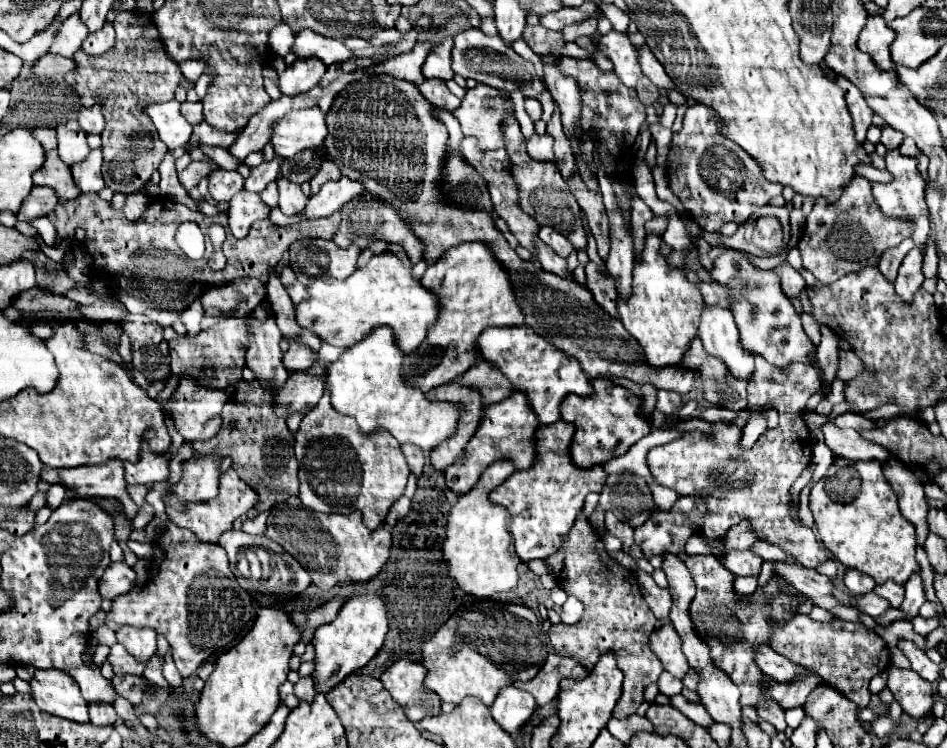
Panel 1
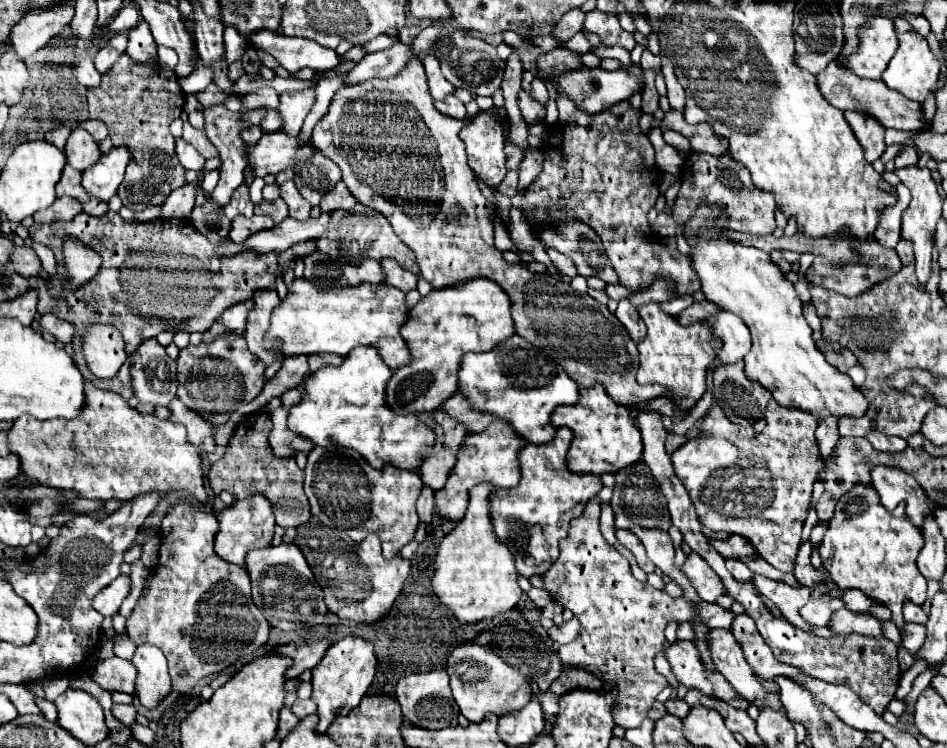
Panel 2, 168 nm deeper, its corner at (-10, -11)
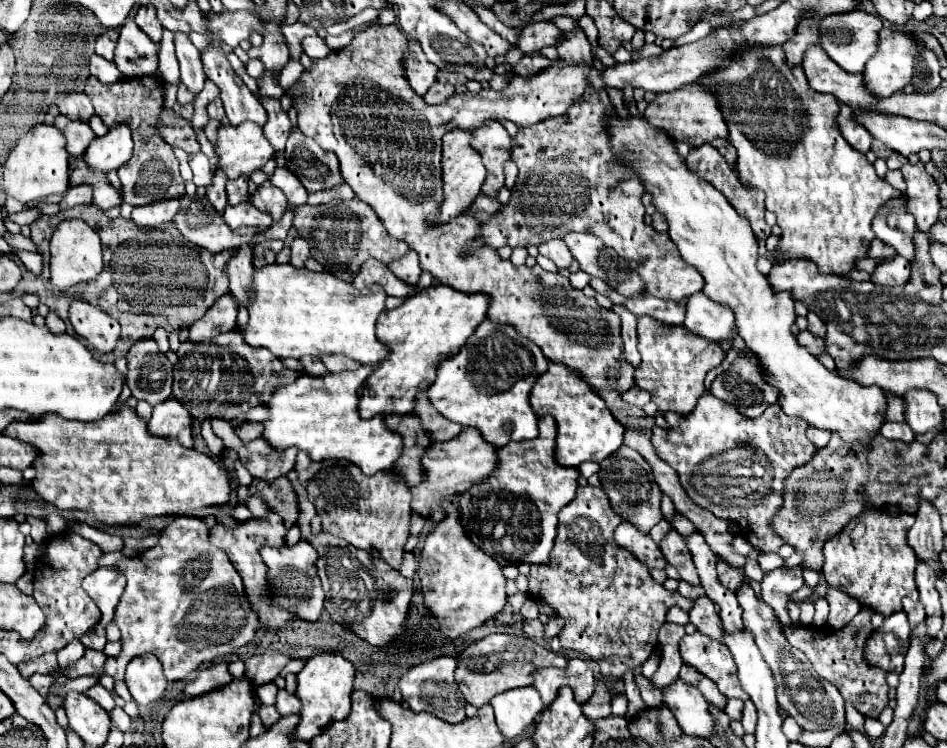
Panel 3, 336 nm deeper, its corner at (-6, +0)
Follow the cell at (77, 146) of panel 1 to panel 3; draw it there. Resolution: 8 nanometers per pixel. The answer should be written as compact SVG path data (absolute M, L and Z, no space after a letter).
M59 115L55 119L55 127L63 133L65 143L67 143L67 153L71 157L81 157L87 149L87 145L91 143L91 139L95 137L95 133L91 131L91 127L83 121L69 121L65 115Z

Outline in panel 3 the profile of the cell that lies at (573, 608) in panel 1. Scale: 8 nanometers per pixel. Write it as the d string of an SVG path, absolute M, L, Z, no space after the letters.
M535 619L535 621L525 621L525 633L527 633L529 637L533 637L535 641L541 641L541 639L545 637L545 625L543 625L539 619Z

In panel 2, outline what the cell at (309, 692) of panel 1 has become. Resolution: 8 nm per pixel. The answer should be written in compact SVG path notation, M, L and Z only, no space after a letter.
M295 700L295 704L291 706L291 712L297 716L297 718L305 718L309 714L315 714L317 708L313 704L313 700Z

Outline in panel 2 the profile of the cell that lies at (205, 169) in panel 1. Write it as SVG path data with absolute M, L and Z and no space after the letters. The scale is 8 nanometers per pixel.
M185 184L183 188L177 188L169 194L165 204L161 206L159 220L171 222L171 220L183 220L191 214L191 208L195 206L195 190L197 184Z

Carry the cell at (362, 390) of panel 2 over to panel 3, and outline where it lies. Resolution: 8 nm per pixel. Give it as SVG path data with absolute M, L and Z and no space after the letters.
M361 367L361 371L349 371L345 375L335 375L335 377L311 377L311 375L301 375L295 383L287 387L279 387L273 397L267 401L271 407L271 417L263 421L263 437L271 443L273 449L283 451L291 445L299 447L301 451L307 451L311 459L321 461L321 459L347 459L355 463L357 467L363 469L365 475L373 475L377 471L387 471L395 461L399 459L399 449L403 449L403 441L399 441L399 433L391 433L387 425L383 425L385 417L375 415L371 419L363 419L359 415L359 387L365 383L367 373L371 367Z

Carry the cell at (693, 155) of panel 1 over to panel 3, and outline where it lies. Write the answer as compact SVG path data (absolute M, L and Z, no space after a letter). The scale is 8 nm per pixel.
M711 145L693 147L693 149L689 151L685 163L687 163L687 169L689 169L691 173L695 173L697 177L705 179L705 181L711 183L715 189L719 189L719 191L727 197L727 201L729 201L741 215L745 215L745 217L749 219L751 229L753 229L753 233L755 233L757 239L767 239L767 237L771 235L771 227L765 223L765 217L763 217L763 215L765 215L765 205L763 205L765 197L763 197L763 191L751 189L751 187L743 185L743 183L739 181L737 173L733 171L733 167L725 161L725 157L723 157L715 147L711 147Z

